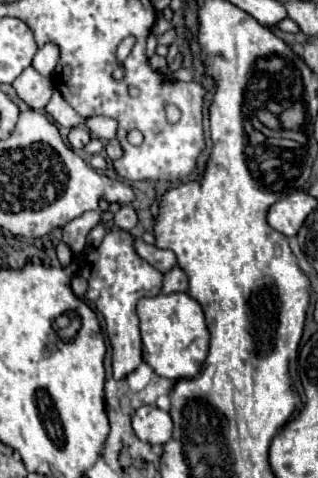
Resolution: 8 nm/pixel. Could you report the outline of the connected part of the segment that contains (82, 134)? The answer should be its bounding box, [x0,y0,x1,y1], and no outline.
[67,127,89,149]

